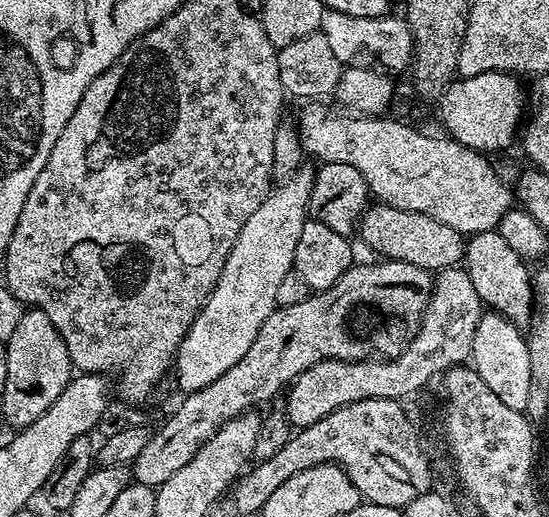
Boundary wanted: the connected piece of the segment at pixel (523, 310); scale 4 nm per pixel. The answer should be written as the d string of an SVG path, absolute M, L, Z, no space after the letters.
M497 230L480 231L467 242L464 269L470 274L476 293L487 308L504 316L519 329L529 328L532 323L532 275L529 270L526 272L526 267L524 260L515 251L508 249L508 241L504 241L504 237Z

